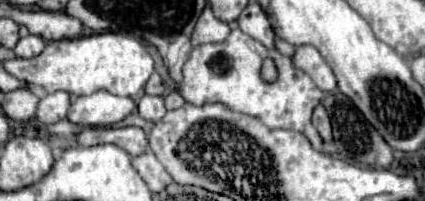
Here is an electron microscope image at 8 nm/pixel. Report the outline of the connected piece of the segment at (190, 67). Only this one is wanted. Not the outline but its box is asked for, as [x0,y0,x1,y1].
[179,29,323,151]

